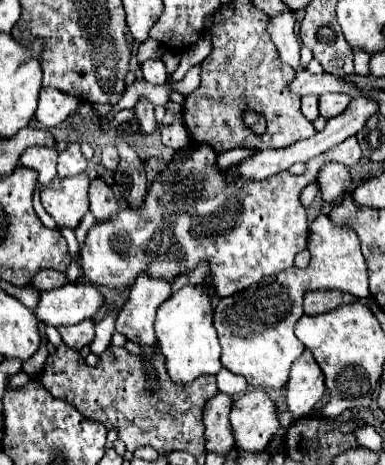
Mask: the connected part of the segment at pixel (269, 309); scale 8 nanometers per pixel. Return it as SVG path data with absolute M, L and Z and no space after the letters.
M319 215L309 227L307 249L311 254L309 267L291 267L287 271L263 277L259 283L219 299L215 307L213 325L223 349L221 363L231 373L245 377L245 381L253 387L281 389L287 385L289 369L305 349L295 337L293 327L303 315L303 297L307 291L337 289L359 299L369 297L367 265L355 231L349 227L335 227L327 215Z

